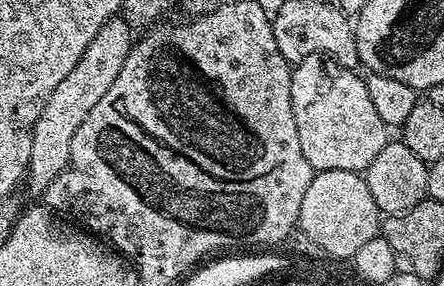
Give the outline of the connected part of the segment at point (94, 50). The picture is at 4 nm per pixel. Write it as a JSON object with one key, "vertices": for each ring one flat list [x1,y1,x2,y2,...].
{"vertices":[[118,16,107,20,107,24,103,24,103,28,95,32,91,44,87,44,87,52,83,52,79,64,75,64,75,68,71,68,71,72,67,72,67,76,59,80,51,96,47,96,47,104,43,104,43,112,39,112,39,120,35,120,31,136,31,156,27,171,27,183,29,182,31,193,44,195,51,180,69,169,71,140,75,140,79,124,87,120,87,112,91,112,91,108,95,108,95,104,103,100,107,88,115,84,115,76,123,72,123,64,129,61,134,41,134,27,126,24,124,18]]}

